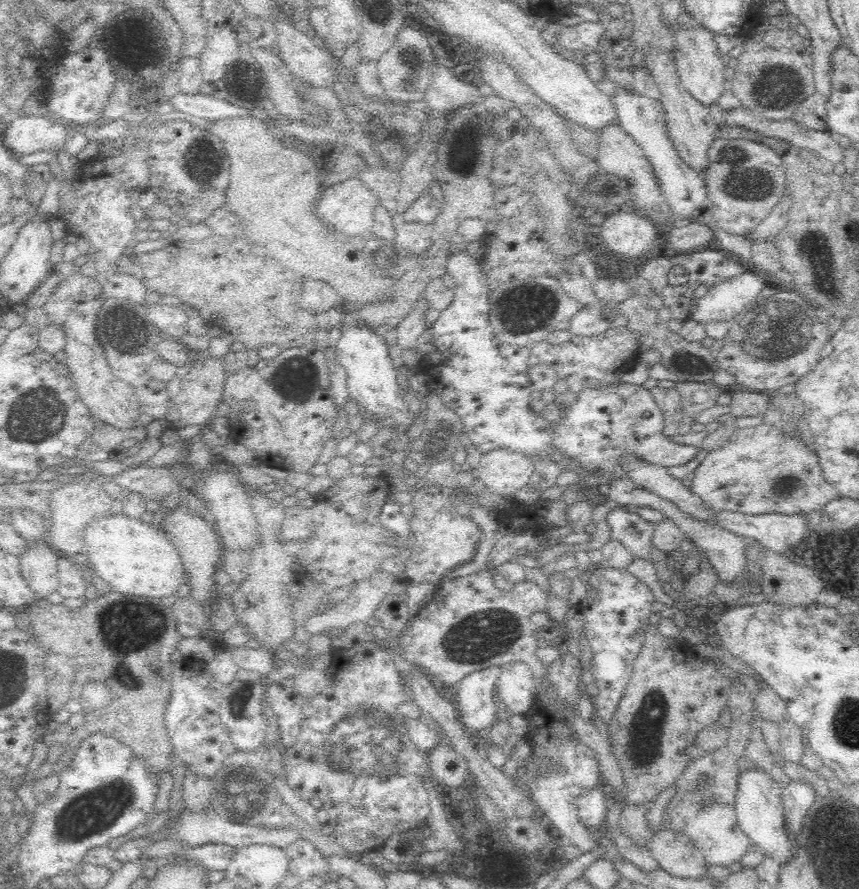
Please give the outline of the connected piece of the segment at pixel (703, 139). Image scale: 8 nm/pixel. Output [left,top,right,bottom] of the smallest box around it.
[644,50,719,172]

